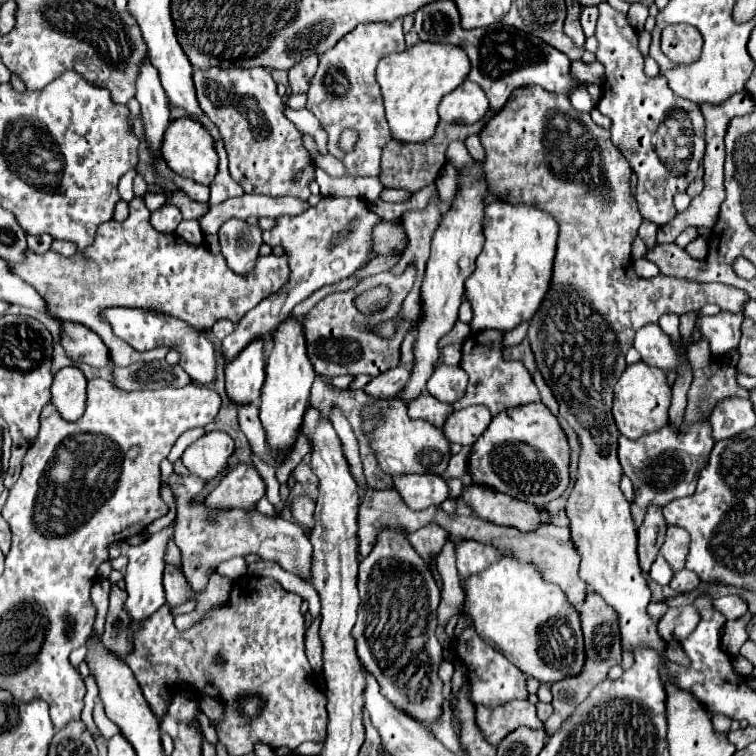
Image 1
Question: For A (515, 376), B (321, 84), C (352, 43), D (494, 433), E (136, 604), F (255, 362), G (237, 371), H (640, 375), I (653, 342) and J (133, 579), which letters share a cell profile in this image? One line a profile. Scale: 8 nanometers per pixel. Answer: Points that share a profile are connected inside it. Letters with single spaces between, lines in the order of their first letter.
A
B C
D
E J
F G
H
I

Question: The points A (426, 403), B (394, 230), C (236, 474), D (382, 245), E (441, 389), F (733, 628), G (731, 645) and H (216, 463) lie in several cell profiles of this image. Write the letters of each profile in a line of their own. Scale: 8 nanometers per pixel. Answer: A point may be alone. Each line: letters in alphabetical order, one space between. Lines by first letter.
A
B D
C
E
F G
H

